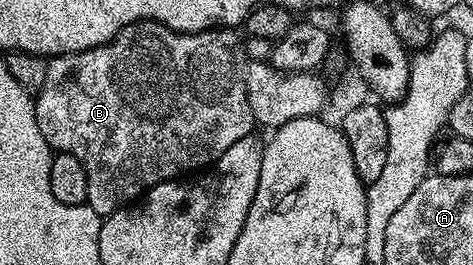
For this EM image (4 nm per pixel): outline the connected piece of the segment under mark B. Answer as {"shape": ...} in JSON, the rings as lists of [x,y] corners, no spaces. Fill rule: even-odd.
{"shape":[[[132,22],[126,28],[119,30],[106,44],[73,54],[57,54],[47,59],[46,80],[34,98],[38,128],[42,128],[42,136],[46,136],[48,145],[53,151],[73,154],[78,156],[78,160],[82,160],[82,168],[86,168],[88,181],[86,205],[94,208],[94,212],[102,216],[113,214],[121,206],[129,205],[133,200],[139,199],[150,187],[158,185],[159,182],[170,182],[181,176],[203,171],[217,162],[222,152],[230,148],[230,144],[235,144],[238,140],[242,140],[242,136],[253,133],[254,123],[250,112],[250,100],[246,100],[242,66],[241,63],[236,63],[236,49],[238,51],[241,49],[242,38],[236,34],[239,33],[232,28],[203,30],[197,34],[178,34],[175,30],[157,22]]]}

